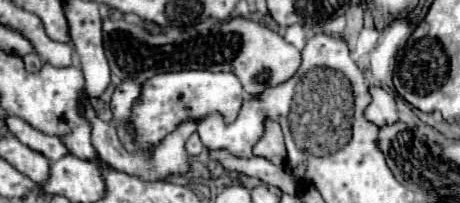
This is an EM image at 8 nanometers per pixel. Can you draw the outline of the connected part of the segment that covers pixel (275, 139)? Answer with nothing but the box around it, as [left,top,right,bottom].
[254,122,286,166]

